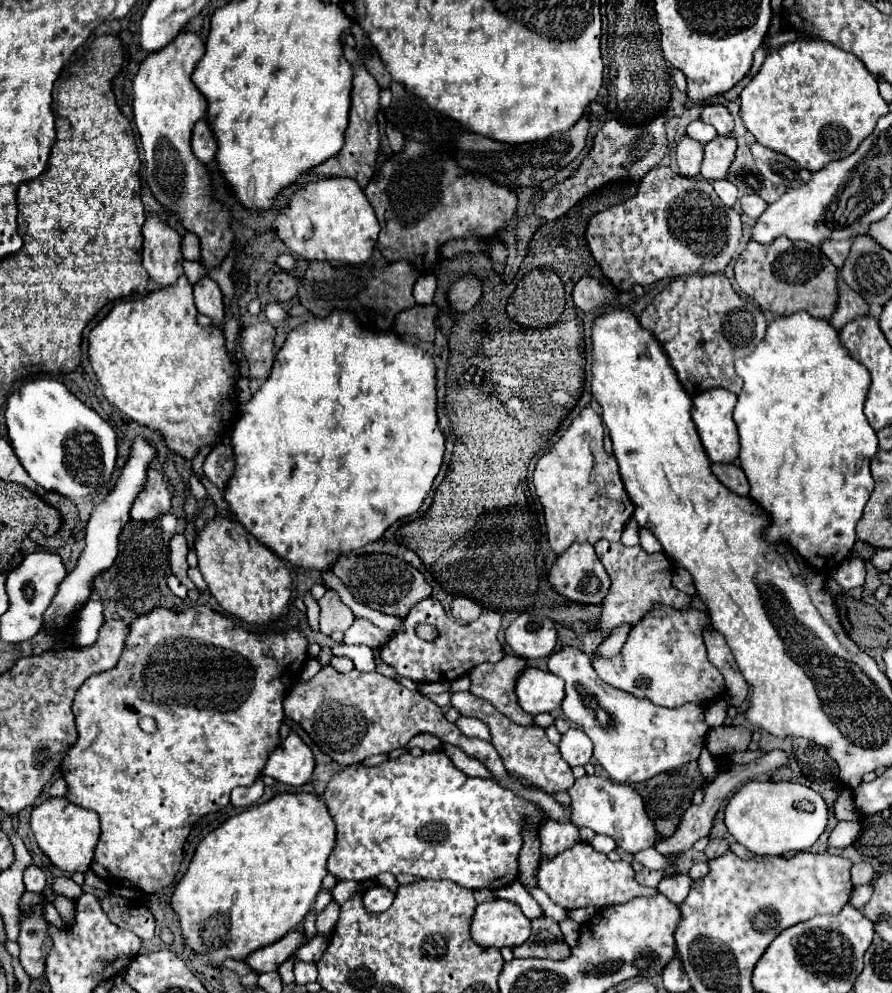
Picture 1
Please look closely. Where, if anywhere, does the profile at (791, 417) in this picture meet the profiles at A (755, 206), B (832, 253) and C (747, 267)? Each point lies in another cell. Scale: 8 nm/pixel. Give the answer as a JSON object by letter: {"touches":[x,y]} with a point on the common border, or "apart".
{"A":"apart","B":"apart","C":{"touches":[805,312]}}

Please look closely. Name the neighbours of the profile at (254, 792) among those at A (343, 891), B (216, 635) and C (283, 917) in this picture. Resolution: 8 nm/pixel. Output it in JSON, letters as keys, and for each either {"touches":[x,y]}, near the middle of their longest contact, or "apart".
{"A":"apart","B":{"touches":[240,786]},"C":{"touches":[250,806]}}

